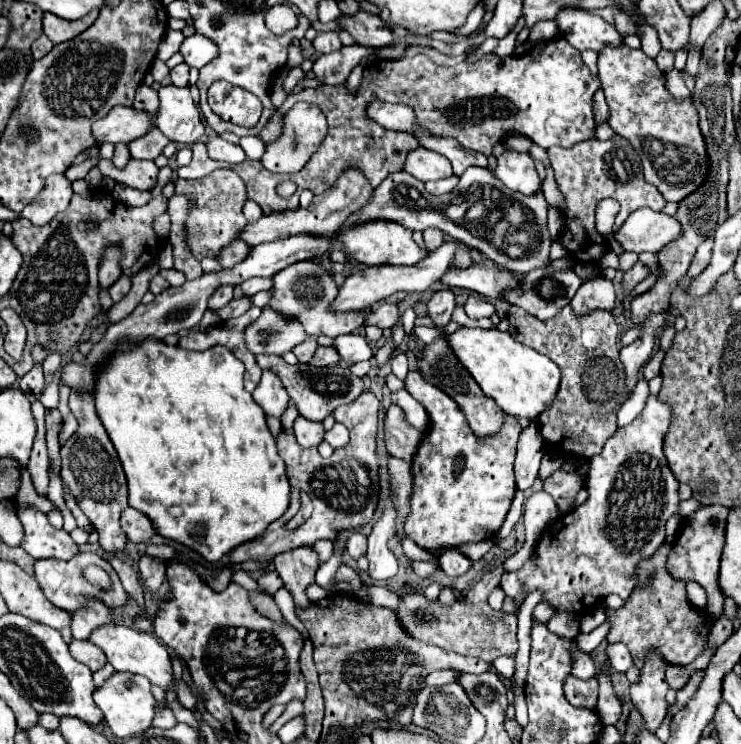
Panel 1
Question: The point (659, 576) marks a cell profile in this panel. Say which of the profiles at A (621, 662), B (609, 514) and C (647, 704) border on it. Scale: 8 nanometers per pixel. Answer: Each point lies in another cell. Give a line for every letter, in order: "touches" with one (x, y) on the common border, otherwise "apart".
A: touches (626, 646)
B: touches (636, 568)
C: touches (656, 652)

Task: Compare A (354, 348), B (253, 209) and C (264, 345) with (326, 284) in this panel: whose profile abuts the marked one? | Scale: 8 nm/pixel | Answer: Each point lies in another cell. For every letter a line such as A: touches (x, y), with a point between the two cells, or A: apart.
A: touches (346, 333)
B: apart
C: touches (294, 318)

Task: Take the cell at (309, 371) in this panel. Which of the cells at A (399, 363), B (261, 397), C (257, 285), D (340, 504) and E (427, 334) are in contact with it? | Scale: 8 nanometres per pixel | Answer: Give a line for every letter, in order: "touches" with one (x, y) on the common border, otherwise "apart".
A: apart
B: touches (281, 382)
C: apart
D: touches (350, 401)
E: apart

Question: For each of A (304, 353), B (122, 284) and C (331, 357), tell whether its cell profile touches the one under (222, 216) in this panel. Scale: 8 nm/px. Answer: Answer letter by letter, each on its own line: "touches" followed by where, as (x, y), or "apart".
A: apart
B: apart
C: apart

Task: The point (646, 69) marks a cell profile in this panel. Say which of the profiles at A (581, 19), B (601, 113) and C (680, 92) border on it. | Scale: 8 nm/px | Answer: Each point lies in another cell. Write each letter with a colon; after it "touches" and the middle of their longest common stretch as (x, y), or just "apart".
A: touches (610, 44)
B: touches (606, 103)
C: touches (669, 92)

